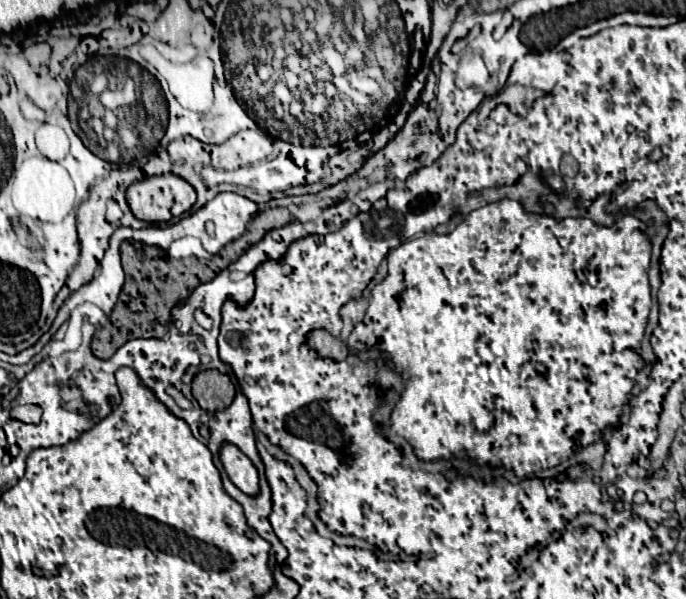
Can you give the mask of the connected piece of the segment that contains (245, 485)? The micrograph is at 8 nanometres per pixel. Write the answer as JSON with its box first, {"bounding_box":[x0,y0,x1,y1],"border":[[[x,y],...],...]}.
{"bounding_box":[221,442,259,494],"border":[[[225,442],[221,446],[221,462],[227,476],[239,490],[245,494],[255,494],[255,490],[259,490],[259,476],[253,462],[235,444]]]}

